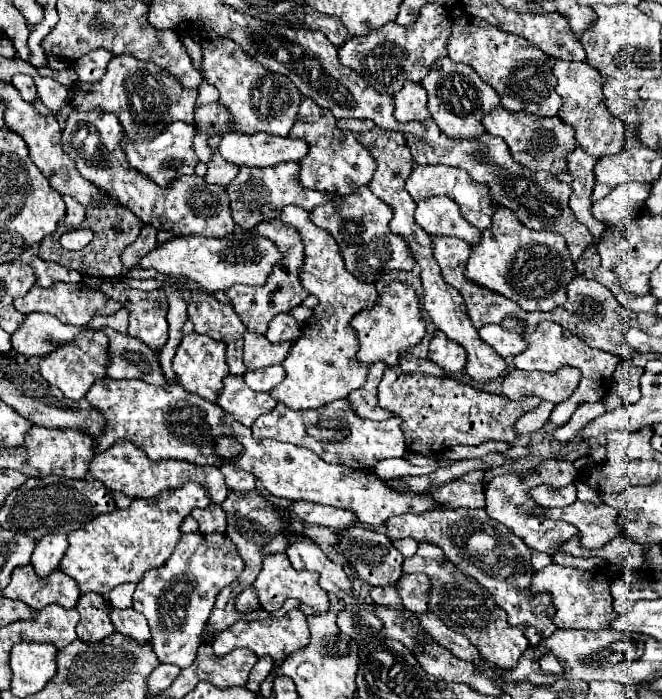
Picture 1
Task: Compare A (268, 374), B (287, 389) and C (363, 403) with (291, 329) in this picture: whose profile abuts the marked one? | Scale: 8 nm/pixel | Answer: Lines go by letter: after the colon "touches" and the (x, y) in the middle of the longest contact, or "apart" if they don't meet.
A: apart
B: touches (300, 335)
C: apart

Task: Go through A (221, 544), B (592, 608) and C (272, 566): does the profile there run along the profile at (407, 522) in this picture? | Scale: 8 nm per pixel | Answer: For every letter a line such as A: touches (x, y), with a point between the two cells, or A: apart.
A: apart
B: touches (551, 599)
C: apart

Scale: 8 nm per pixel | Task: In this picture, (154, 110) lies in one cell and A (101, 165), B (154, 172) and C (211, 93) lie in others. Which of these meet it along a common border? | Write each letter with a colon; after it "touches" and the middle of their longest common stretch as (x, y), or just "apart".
A: touches (104, 111)
B: touches (161, 132)
C: touches (195, 99)

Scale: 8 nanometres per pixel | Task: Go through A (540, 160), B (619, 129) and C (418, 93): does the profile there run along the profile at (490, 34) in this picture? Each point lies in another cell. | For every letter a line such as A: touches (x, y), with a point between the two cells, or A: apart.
A: touches (527, 112)
B: touches (555, 87)
C: apart

